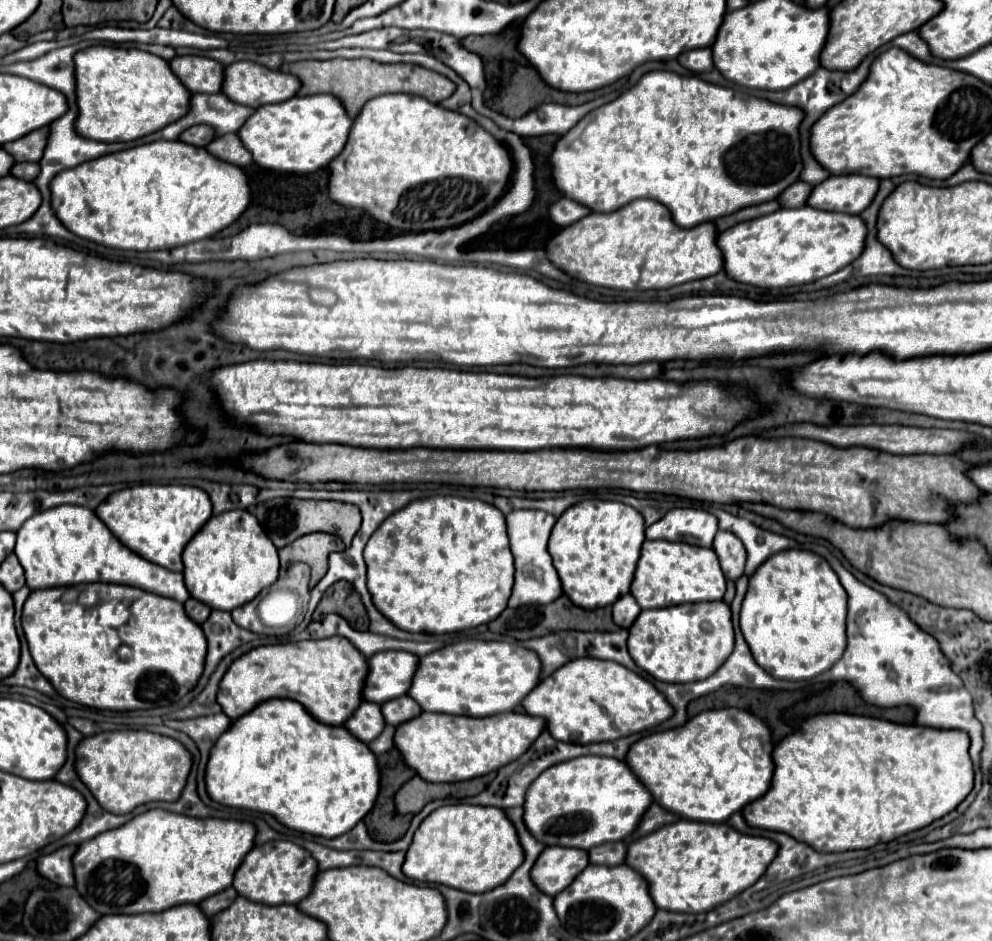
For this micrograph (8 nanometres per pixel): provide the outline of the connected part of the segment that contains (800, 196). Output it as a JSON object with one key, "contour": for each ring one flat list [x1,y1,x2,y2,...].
{"contour":[[797,181,797,183,789,185,789,187,777,197,777,201,779,201,781,207,803,207,803,205,807,203,807,197,809,197,811,189,813,189,811,185,803,183,803,181]]}

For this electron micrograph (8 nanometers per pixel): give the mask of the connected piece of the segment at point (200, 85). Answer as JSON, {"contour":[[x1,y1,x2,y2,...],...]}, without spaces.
{"contour":[[183,55,173,57,169,61,171,71,177,79,191,91,191,93,219,93,223,83,223,65,219,61,197,57,197,55]]}

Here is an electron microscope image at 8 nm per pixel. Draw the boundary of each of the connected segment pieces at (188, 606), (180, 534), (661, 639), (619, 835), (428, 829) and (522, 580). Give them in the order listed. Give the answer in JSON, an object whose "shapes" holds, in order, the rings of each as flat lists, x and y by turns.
{"shapes":[[[193,597,187,599,187,601,183,603,183,607,185,607,185,613,187,613,195,623,203,623,203,621,209,617,209,613,211,613,211,609,207,609,207,605,203,605,201,601,195,601]],[[137,485,111,493,97,509,97,517,127,545,151,563,171,571,181,571,183,547,211,519,213,505,209,495,191,485]],[[715,601,641,611,629,627,627,647,637,667,659,681,693,683,707,679,733,651,731,609,723,601]],[[585,755,559,763,531,783,525,793,523,821,543,845,591,849,607,841,621,841,635,829,651,805,651,793,629,771,627,763,611,757]],[[443,805,435,809,415,831,413,843,409,845,405,855,403,873,415,881,439,883,465,893,485,893,503,885,521,863,523,849,519,845,515,827,501,809,481,805]],[[523,509,523,511,511,511,507,515,507,533,515,557,515,585,513,585,513,595,509,599,509,607,521,607,529,603,547,605,561,595,561,581,547,551,547,541,553,525,555,517,545,511]]]}

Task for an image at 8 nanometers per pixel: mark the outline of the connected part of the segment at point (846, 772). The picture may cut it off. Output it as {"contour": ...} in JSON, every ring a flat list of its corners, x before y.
{"contour":[[821,713,813,715,803,721,801,729,797,733,787,735,775,749,773,749,773,761,775,761,775,773,771,779,771,787,765,795,755,799,753,803,743,807,743,817,751,827,769,829,769,831,781,831,797,841,803,841,805,845,811,845,817,851,823,853,837,853,837,851,851,851,851,849,869,849,881,841,893,841,905,833,911,833,915,829,921,829,949,811,953,811,973,789,973,765,969,759,969,737,965,731,959,729,927,729,919,725,897,725,873,717,859,717,859,715,847,715,847,713]]}

